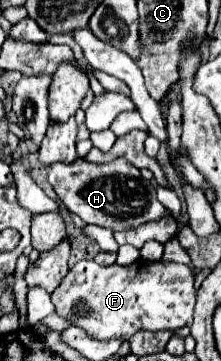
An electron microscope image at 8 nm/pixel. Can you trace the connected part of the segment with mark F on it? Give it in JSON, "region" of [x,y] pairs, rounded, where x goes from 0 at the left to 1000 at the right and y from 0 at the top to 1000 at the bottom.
{"region":[[[624,717],[597,734],[452,740],[434,723],[353,723],[235,812],[253,867],[371,906],[416,939],[588,945],[624,917],[778,917],[860,895],[887,839],[878,762],[833,729]]]}

